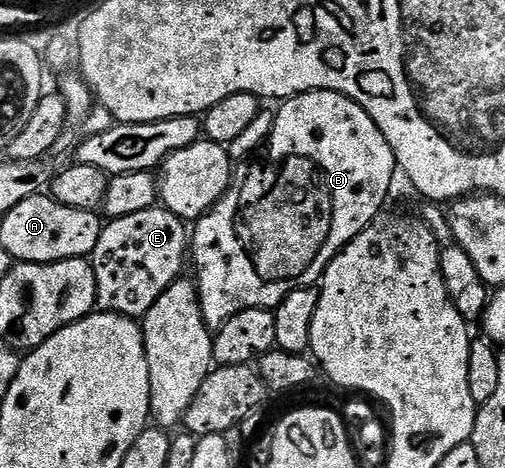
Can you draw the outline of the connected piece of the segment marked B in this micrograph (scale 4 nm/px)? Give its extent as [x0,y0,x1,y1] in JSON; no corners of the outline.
[191,90,398,332]

